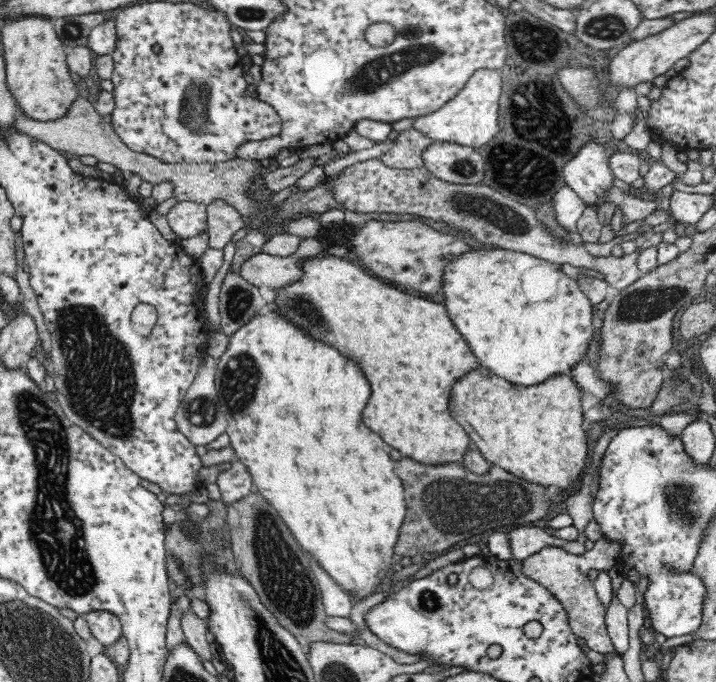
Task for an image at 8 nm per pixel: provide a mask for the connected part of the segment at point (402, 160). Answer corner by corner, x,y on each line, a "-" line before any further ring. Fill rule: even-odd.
408,129
393,135
394,147
380,157
384,165
397,169
415,169
423,166
422,152
433,140
416,129

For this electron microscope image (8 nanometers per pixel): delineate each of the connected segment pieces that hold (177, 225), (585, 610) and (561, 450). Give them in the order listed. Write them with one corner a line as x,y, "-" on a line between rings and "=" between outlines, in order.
178,201
166,216
168,225
179,240
202,236
208,230
206,205
192,201
=
601,537
591,550
583,555
575,555
559,546
544,546
536,554
522,560
522,572
528,577
550,591
556,600
562,603
564,612
568,615
568,625
572,633
584,638
589,650
600,652
602,655
615,652
612,641
608,636
605,623
606,608
596,595
595,585
586,577
586,572
596,570
608,570
616,565
616,558
620,554
620,545
=
478,366
454,384
450,412
476,444
472,448
478,448
491,465
543,488
554,486
562,495
579,482
588,462
580,397
571,375
556,375
536,386
521,387

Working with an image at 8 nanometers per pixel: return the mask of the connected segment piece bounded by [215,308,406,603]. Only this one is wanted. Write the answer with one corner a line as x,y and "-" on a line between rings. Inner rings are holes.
277,308
270,310
267,314
256,314
252,316
244,326
237,328
229,336
229,346
216,362
215,387
219,396
219,408
223,409
227,416
226,434
230,438
230,446
235,450
236,458
246,465
254,484
256,493
262,492
260,496
274,506
285,524
291,529
291,533
298,538
301,548
306,548
318,564
342,587
351,594
355,602
366,599
369,595
382,588
390,573
392,556
394,556
394,544
398,538
398,532
406,514
404,504
404,488
400,478
394,473
394,460
384,450
384,442
378,434
374,434
366,424
362,422
362,410
368,404
370,398
370,382
358,368
358,364
346,356
342,356
336,348
314,340
310,334
306,334
303,328
292,324
290,320
282,318

